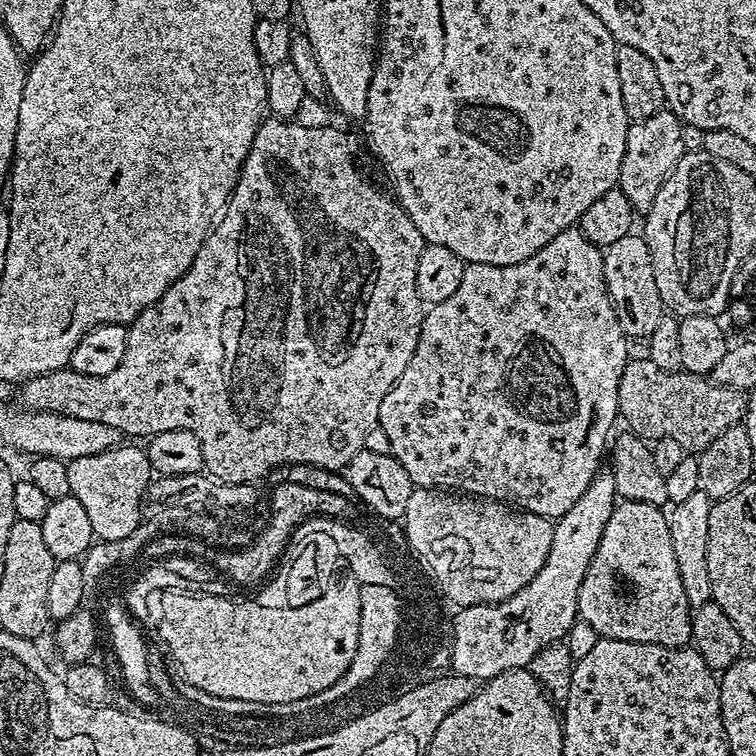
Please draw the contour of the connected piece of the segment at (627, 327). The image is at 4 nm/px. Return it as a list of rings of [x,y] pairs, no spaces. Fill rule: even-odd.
[[[629,234],[626,238],[618,238],[618,242],[603,249],[603,254],[606,290],[610,294],[614,314],[618,316],[624,335],[629,338],[646,338],[654,334],[666,309],[658,294],[658,282],[654,282],[654,266],[643,235]]]

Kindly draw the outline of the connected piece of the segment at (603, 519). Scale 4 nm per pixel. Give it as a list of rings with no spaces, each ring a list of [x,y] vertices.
[[[600,470],[596,473],[590,482],[590,486],[586,486],[586,494],[582,494],[582,498],[578,498],[578,502],[574,502],[574,506],[570,506],[570,510],[566,510],[566,514],[559,517],[552,526],[552,541],[550,542],[550,554],[546,554],[546,562],[542,566],[542,570],[538,570],[538,574],[534,574],[534,578],[530,582],[526,582],[526,586],[522,586],[522,590],[518,590],[510,598],[506,598],[500,604],[469,604],[461,607],[460,612],[456,616],[456,621],[452,624],[451,645],[451,671],[457,676],[465,676],[473,682],[487,682],[492,680],[498,674],[503,672],[512,672],[515,668],[527,669],[528,663],[534,658],[534,654],[538,654],[538,650],[542,650],[551,644],[559,644],[568,635],[568,631],[576,625],[578,619],[578,590],[582,590],[582,578],[586,578],[586,570],[590,570],[590,558],[594,558],[594,550],[598,550],[598,542],[602,542],[602,530],[606,530],[606,522],[610,522],[610,514],[616,508],[618,497],[616,495],[616,487],[614,486],[614,478],[611,471]]]

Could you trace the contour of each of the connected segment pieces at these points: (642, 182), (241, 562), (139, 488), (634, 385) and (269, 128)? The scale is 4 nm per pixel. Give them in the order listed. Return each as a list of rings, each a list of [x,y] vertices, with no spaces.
[[[661,110],[629,127],[618,187],[622,194],[626,194],[633,213],[647,214],[650,206],[654,206],[654,198],[658,198],[658,190],[662,190],[662,182],[670,178],[674,166],[678,166],[684,157],[681,125],[680,117],[671,110]]]
[[[280,482],[277,485],[272,492],[272,501],[268,504],[268,521],[264,529],[260,528],[255,533],[253,542],[233,551],[220,550],[215,553],[217,566],[236,584],[259,585],[280,563],[280,557],[288,549],[288,539],[294,530],[307,520],[348,522],[356,512],[357,505],[352,496],[330,494],[328,490],[313,490],[310,486],[298,486],[295,482]]]
[[[124,442],[119,448],[111,448],[102,454],[90,454],[90,458],[67,461],[72,496],[78,498],[86,509],[92,535],[97,541],[126,538],[142,521],[140,503],[145,503],[154,473],[147,451],[132,444],[135,443]]]
[[[632,358],[626,370],[622,370],[622,378],[618,382],[618,406],[619,419],[628,423],[625,424],[627,431],[635,436],[649,442],[662,438],[673,439],[689,453],[699,454],[706,446],[710,446],[710,442],[714,442],[714,438],[719,438],[724,431],[743,421],[744,415],[748,413],[748,392],[715,384],[708,376],[696,376],[693,372],[658,370],[658,366],[654,366],[654,362],[647,358]]]
[[[268,118],[261,123],[254,142],[250,146],[250,150],[244,159],[244,165],[240,167],[240,177],[232,191],[232,197],[228,199],[228,205],[224,208],[224,214],[216,221],[213,230],[206,238],[206,242],[202,242],[202,246],[198,250],[198,254],[194,258],[194,262],[190,266],[190,270],[186,270],[186,274],[182,274],[182,278],[178,278],[170,286],[170,290],[166,290],[166,294],[162,294],[162,298],[158,298],[158,302],[154,302],[146,310],[142,310],[142,314],[138,314],[138,318],[127,325],[128,337],[126,338],[126,352],[122,354],[122,362],[118,362],[118,370],[110,370],[110,374],[105,376],[87,376],[86,374],[78,374],[71,368],[60,368],[56,372],[47,372],[41,376],[32,376],[29,380],[23,381],[22,387],[19,389],[19,403],[25,408],[31,408],[33,412],[57,412],[63,416],[73,416],[74,418],[86,418],[90,422],[104,422],[106,424],[115,424],[122,426],[122,432],[125,437],[136,438],[132,436],[144,436],[143,438],[151,438],[162,434],[166,430],[190,430],[190,434],[194,434],[194,438],[198,438],[198,442],[202,446],[202,458],[204,459],[204,467],[207,475],[214,481],[221,484],[241,484],[243,486],[251,486],[255,480],[263,478],[267,472],[275,473],[286,464],[309,464],[310,466],[318,466],[325,468],[331,472],[340,472],[347,469],[348,463],[355,456],[365,451],[368,435],[371,434],[372,428],[377,427],[380,418],[380,407],[382,406],[382,398],[386,398],[386,394],[390,394],[390,390],[394,386],[394,382],[398,382],[398,378],[402,378],[402,373],[406,371],[406,366],[410,366],[410,358],[414,358],[414,350],[418,346],[418,334],[420,333],[420,324],[424,320],[426,311],[425,305],[420,299],[420,291],[418,290],[418,258],[422,258],[422,250],[424,249],[425,240],[418,230],[418,226],[414,226],[414,222],[410,222],[410,218],[405,214],[404,209],[387,191],[379,192],[366,177],[360,173],[358,165],[352,161],[352,148],[348,145],[348,140],[336,128],[307,128],[304,124],[292,124],[288,118]]]

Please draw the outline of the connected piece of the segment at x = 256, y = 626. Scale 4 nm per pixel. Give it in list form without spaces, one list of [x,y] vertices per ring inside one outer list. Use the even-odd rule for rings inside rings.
[[[351,574],[341,575],[335,584],[329,584],[307,602],[297,603],[297,608],[267,608],[263,602],[255,603],[231,604],[217,594],[204,602],[189,601],[188,596],[166,600],[162,644],[180,663],[185,681],[212,696],[270,704],[309,698],[334,686],[346,674],[350,662],[354,662],[360,633],[360,584]]]

